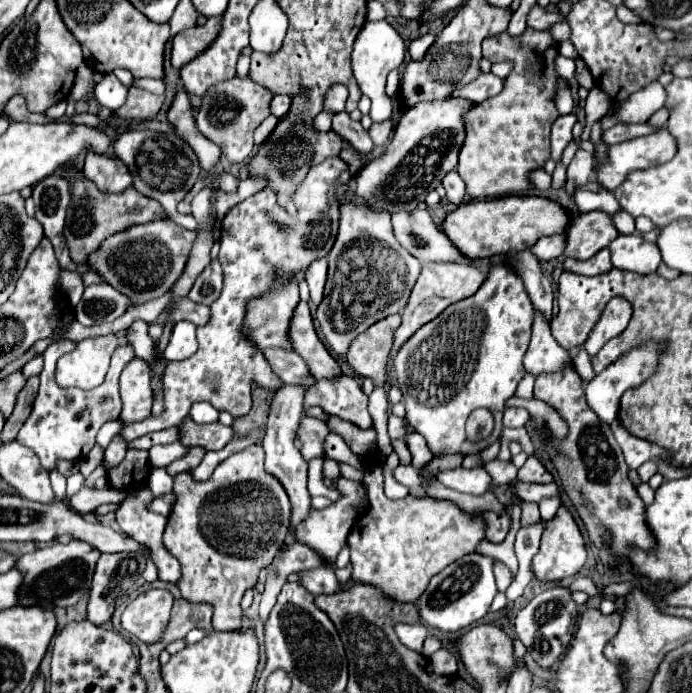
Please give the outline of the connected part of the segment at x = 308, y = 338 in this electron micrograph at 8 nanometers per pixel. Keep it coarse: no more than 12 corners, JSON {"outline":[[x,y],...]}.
{"outline":[[309,304],[293,316],[293,348],[317,380],[341,378],[341,368],[319,340]]}

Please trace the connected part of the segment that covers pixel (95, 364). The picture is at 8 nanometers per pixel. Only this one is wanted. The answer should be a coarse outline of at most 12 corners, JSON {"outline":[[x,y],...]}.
{"outline":[[125,336],[85,338],[63,356],[65,370],[77,370],[77,384],[61,388],[91,390],[109,370]]}

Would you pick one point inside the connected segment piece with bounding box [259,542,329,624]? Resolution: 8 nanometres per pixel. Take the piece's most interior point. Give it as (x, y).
(297, 557)

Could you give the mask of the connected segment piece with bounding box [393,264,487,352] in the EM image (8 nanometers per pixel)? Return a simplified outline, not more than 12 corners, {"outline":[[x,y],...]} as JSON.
{"outline":[[427,264],[393,352],[449,304],[475,294],[487,270]]}

